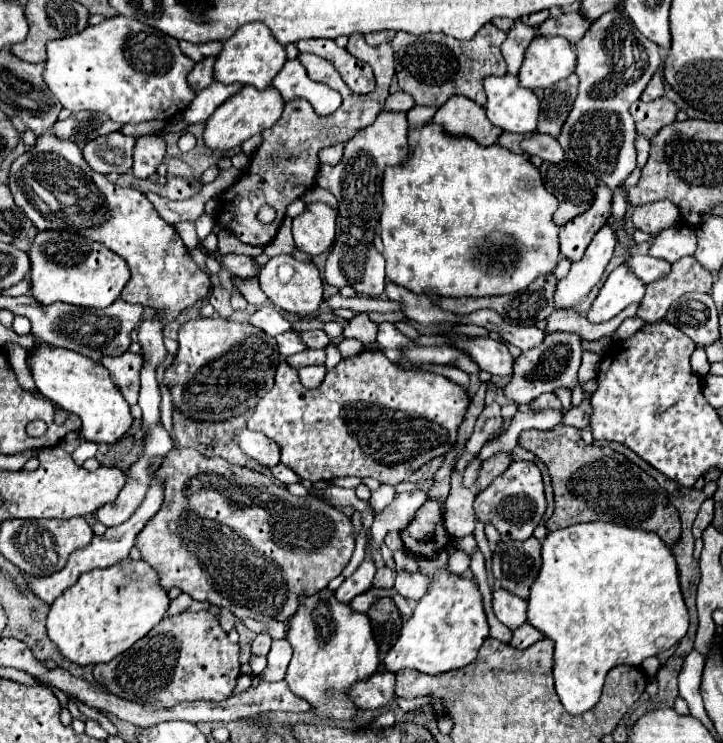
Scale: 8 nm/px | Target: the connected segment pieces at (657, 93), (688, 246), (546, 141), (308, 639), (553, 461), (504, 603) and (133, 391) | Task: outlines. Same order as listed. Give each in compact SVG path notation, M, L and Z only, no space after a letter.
M655 73L649 81L649 85L645 87L641 99L643 101L653 101L653 99L659 99L659 97L663 97L663 81L661 81L661 75Z
M675 225L661 231L655 237L655 241L649 247L649 255L673 263L685 255L693 255L695 249L697 249L695 231L683 225Z
M533 133L531 137L521 141L521 149L525 155L539 155L543 161L551 163L559 163L563 159L563 149L557 143L557 139L551 135Z
M323 589L321 595L305 597L299 603L297 613L291 617L287 641L293 647L293 659L285 675L291 691L303 697L315 715L333 721L351 721L357 705L351 701L349 689L357 681L367 681L381 665L369 617L353 613L347 603L337 603L333 593Z
M557 425L549 431L523 431L519 435L519 445L535 453L547 465L553 479L555 511L553 517L549 517L549 521L545 523L549 531L563 529L575 523L607 521L637 527L643 531L653 531L669 549L679 543L681 519L669 497L665 505L663 487L639 465L631 463L625 455L613 451L609 445L585 445L579 429L569 425Z
M507 589L493 591L493 611L497 619L503 625L507 625L511 631L527 621L527 601L523 601L521 597L515 597Z
M123 353L119 357L103 357L101 361L113 379L113 385L121 391L125 401L129 405L137 403L139 397L139 371L141 371L141 355L135 353Z

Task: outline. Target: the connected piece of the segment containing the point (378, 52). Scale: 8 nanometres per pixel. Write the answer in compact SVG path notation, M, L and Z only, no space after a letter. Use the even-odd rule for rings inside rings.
M355 33L349 37L347 51L353 57L367 61L373 67L373 73L377 77L377 89L373 89L371 93L365 93L365 95L357 95L343 83L339 71L329 61L325 61L317 55L299 55L297 57L301 61L301 65L307 69L309 77L313 81L323 81L331 89L339 91L343 95L343 103L335 113L321 117L315 113L315 109L311 107L309 101L291 101L285 105L279 121L271 129L263 131L263 143L251 155L251 165L241 173L239 181L217 199L219 201L217 219L219 219L221 227L233 231L243 243L249 243L255 247L265 247L267 243L271 243L285 217L287 205L291 201L299 199L307 189L311 189L315 185L315 175L319 169L317 153L323 147L349 141L359 129L371 125L375 121L375 117L383 111L383 103L389 95L389 85L395 75L393 47L389 43L371 47L365 43L365 37L361 33ZM263 205L269 205L275 209L277 217L273 219L273 223L265 225L257 219L257 213Z

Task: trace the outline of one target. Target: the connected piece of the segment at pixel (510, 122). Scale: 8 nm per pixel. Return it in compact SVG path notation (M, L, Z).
M489 75L483 81L487 93L487 119L513 133L533 133L537 129L539 99L533 91L519 87L515 75Z

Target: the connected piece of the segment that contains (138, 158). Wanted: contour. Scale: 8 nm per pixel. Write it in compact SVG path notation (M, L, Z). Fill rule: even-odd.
M143 135L137 139L133 153L133 175L135 177L151 177L159 163L165 157L165 141L161 135Z

